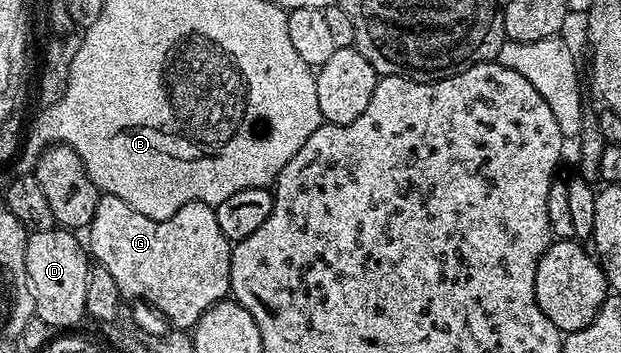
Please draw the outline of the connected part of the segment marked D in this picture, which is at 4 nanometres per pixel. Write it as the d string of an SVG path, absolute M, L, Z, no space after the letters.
M62 228L29 232L26 243L26 275L32 289L36 316L53 331L68 331L86 317L86 275L90 253L75 232Z

